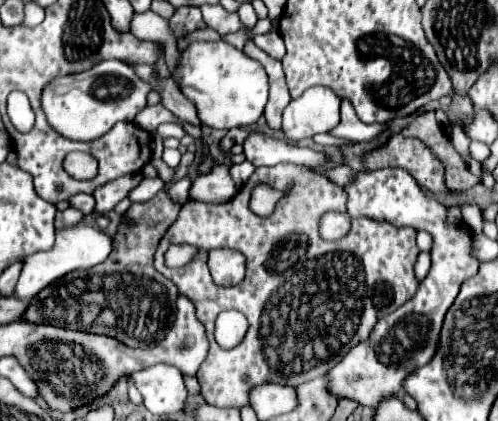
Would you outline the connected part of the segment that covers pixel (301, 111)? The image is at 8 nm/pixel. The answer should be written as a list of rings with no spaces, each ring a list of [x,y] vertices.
[[[311,86],[303,92],[303,96],[289,102],[289,106],[283,110],[283,136],[289,142],[299,142],[305,138],[313,138],[315,134],[329,132],[339,122],[339,104],[341,100],[335,96],[333,90],[325,86]]]

